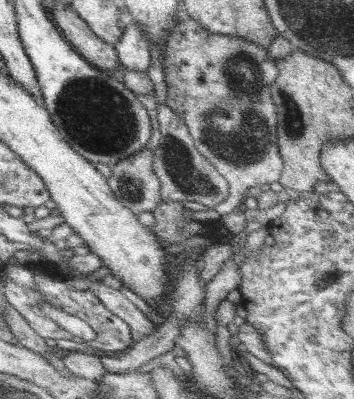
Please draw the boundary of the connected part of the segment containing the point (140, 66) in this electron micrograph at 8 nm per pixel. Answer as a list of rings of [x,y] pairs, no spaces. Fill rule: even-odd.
[[[127,22],[120,41],[114,46],[120,62],[120,70],[147,73],[150,69],[152,63],[149,39],[140,26]]]

